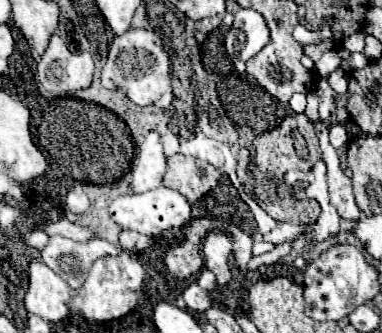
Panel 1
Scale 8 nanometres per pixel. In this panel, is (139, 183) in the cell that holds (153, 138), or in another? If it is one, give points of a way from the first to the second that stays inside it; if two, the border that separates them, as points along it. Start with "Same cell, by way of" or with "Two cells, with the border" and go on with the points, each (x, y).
Same cell, by way of (142, 161)

